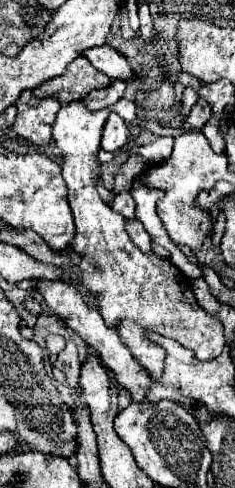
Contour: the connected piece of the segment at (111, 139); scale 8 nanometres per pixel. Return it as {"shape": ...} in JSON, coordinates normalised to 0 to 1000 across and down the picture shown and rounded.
{"shape":[[[472,230],[464,242],[455,242],[455,254],[438,262],[438,283],[430,283],[430,303],[438,307],[464,307],[464,311],[489,311],[506,307],[515,299],[532,299],[549,287],[549,262],[532,254],[532,246]]]}

